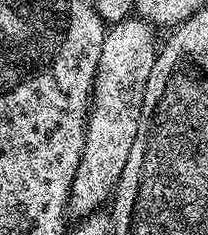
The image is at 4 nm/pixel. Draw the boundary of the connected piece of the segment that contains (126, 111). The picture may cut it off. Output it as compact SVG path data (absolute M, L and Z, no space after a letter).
M138 16L116 22L104 33L101 60L97 64L95 87L87 112L85 148L67 201L67 213L72 219L96 213L102 207L99 205L114 195L121 172L125 172L125 160L129 160L129 152L133 152L133 140L137 140L137 128L141 124L145 84L155 63L155 34L156 27Z

